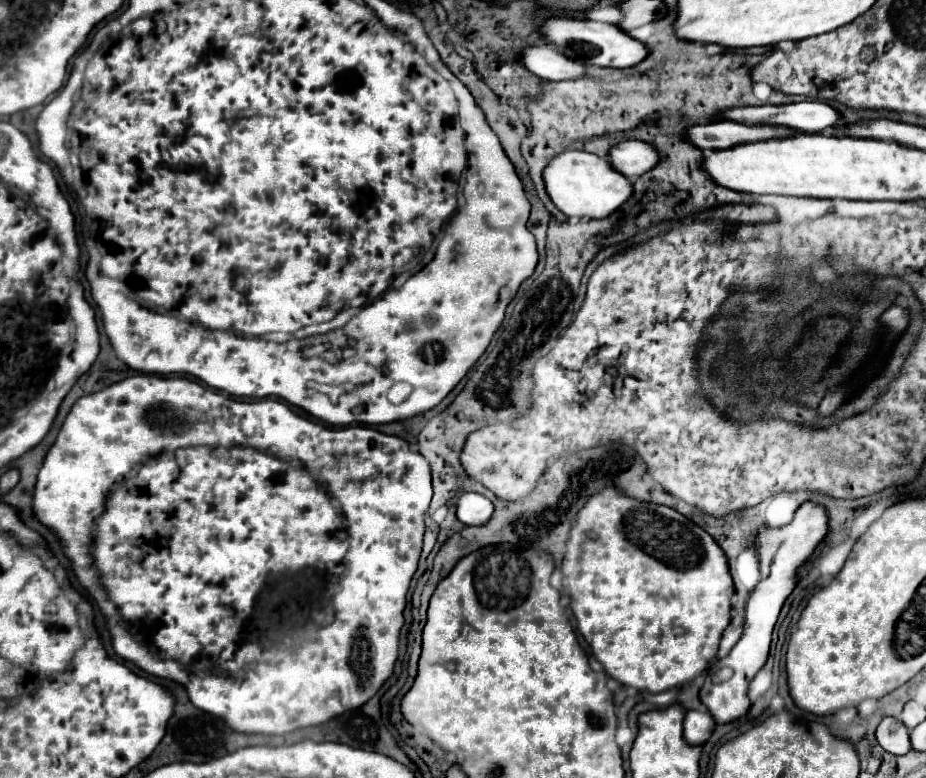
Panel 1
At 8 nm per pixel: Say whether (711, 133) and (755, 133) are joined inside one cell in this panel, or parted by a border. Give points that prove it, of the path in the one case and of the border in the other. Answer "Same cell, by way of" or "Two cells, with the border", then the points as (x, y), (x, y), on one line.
Same cell, by way of (733, 132)

